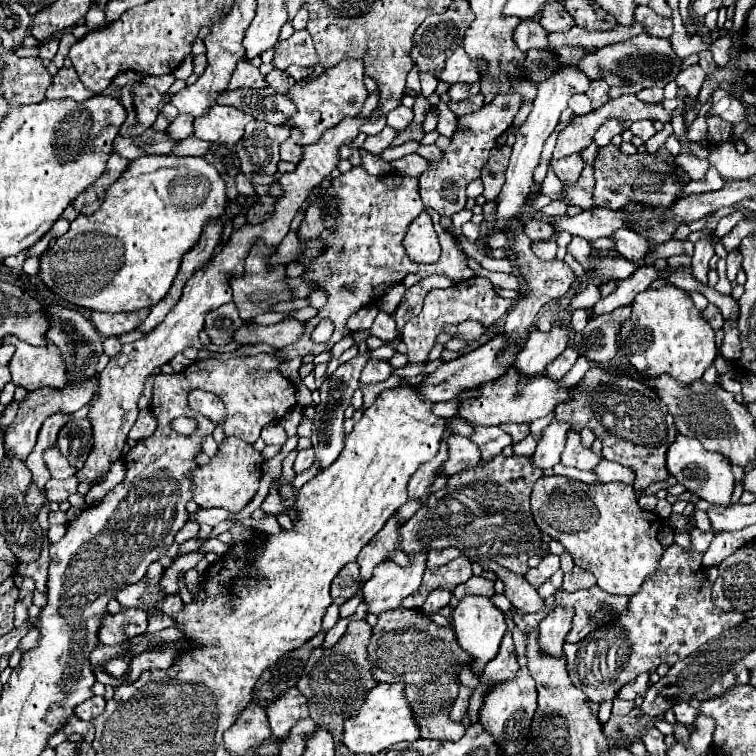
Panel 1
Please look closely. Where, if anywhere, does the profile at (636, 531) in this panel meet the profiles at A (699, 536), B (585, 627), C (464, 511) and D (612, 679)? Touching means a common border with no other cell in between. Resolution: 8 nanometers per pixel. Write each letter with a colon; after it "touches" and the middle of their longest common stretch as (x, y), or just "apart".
A: apart
B: touches (610, 593)
C: touches (530, 507)
D: touches (649, 574)

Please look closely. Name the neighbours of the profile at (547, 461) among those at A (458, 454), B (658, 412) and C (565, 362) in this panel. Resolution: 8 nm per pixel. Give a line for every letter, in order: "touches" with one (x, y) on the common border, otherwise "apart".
A: apart
B: touches (565, 421)
C: apart

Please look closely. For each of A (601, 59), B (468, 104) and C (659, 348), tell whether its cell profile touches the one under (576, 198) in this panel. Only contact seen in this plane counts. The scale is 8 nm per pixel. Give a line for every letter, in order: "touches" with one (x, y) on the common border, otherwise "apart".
A: apart
B: apart
C: apart

